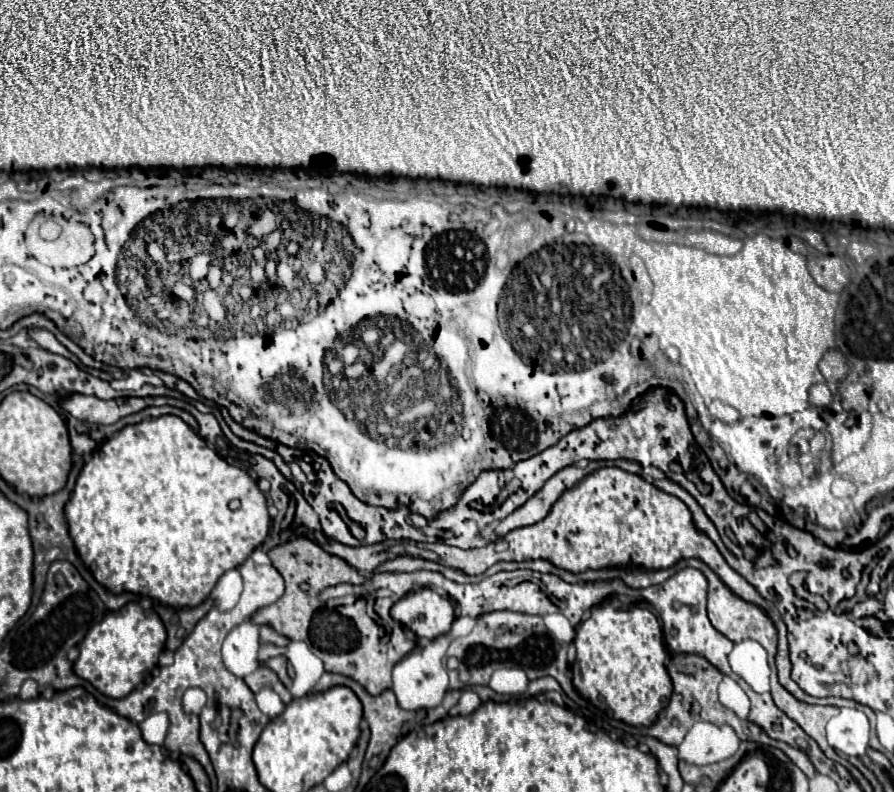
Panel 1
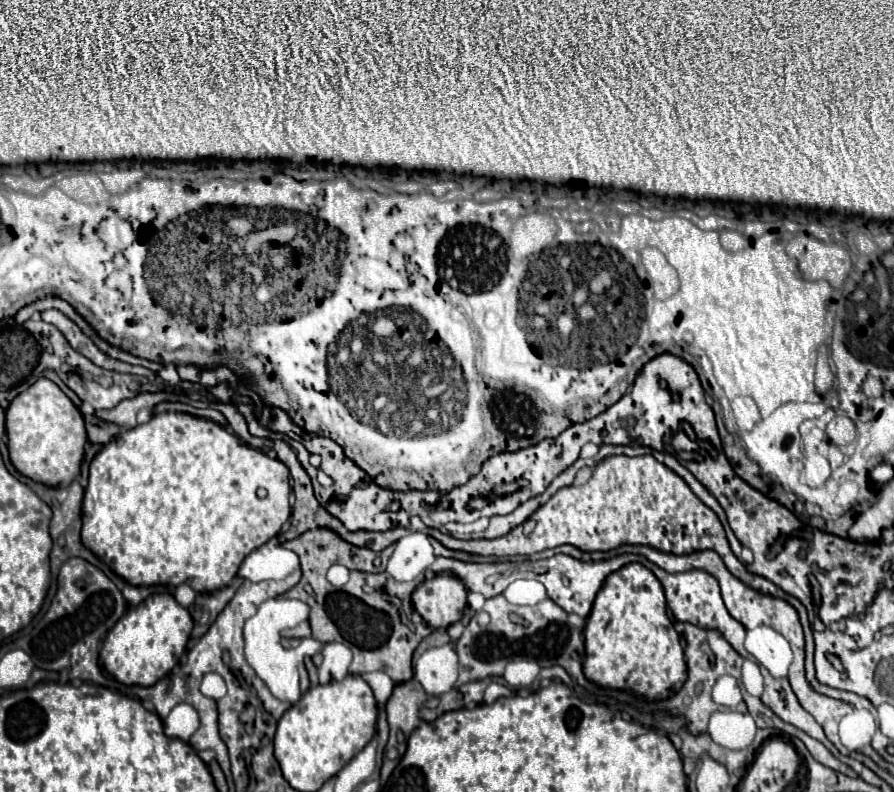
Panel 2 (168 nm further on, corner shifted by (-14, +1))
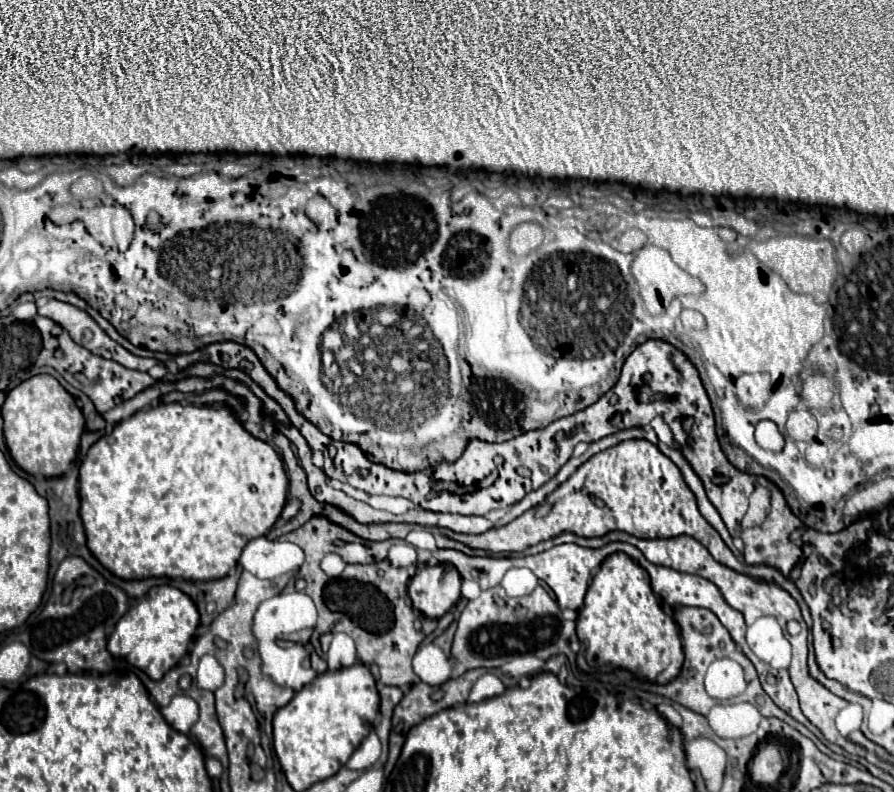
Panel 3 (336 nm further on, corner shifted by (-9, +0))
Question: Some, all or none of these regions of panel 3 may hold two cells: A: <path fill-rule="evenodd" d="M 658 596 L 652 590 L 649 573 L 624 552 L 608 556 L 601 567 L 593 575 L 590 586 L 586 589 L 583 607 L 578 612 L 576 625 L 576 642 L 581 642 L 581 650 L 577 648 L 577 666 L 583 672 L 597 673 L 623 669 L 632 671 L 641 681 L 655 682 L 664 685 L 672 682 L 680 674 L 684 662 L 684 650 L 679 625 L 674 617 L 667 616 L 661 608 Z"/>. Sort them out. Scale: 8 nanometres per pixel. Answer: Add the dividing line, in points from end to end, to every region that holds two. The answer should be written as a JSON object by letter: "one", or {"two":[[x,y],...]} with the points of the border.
{"A":"one"}

